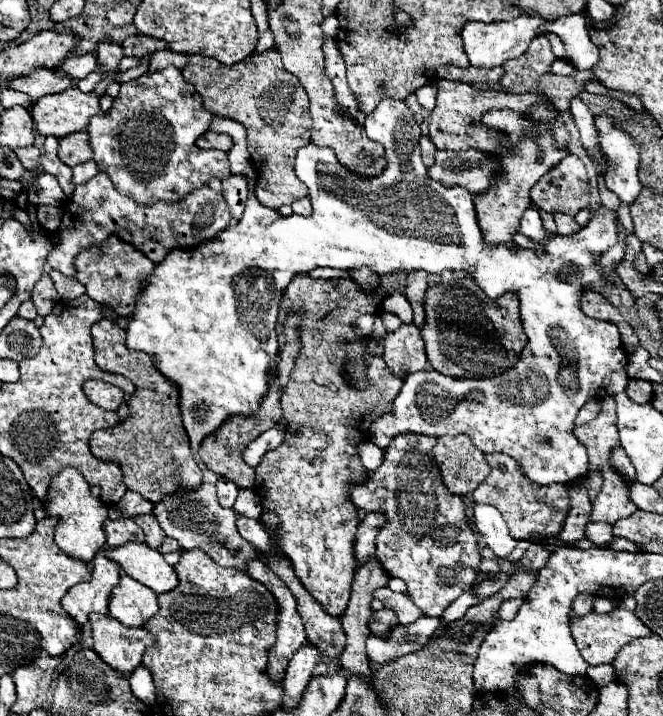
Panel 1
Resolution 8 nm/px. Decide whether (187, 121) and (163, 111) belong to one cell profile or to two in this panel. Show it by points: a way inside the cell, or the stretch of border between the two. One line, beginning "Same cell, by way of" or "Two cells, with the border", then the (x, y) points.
Same cell, by way of (175, 117)

